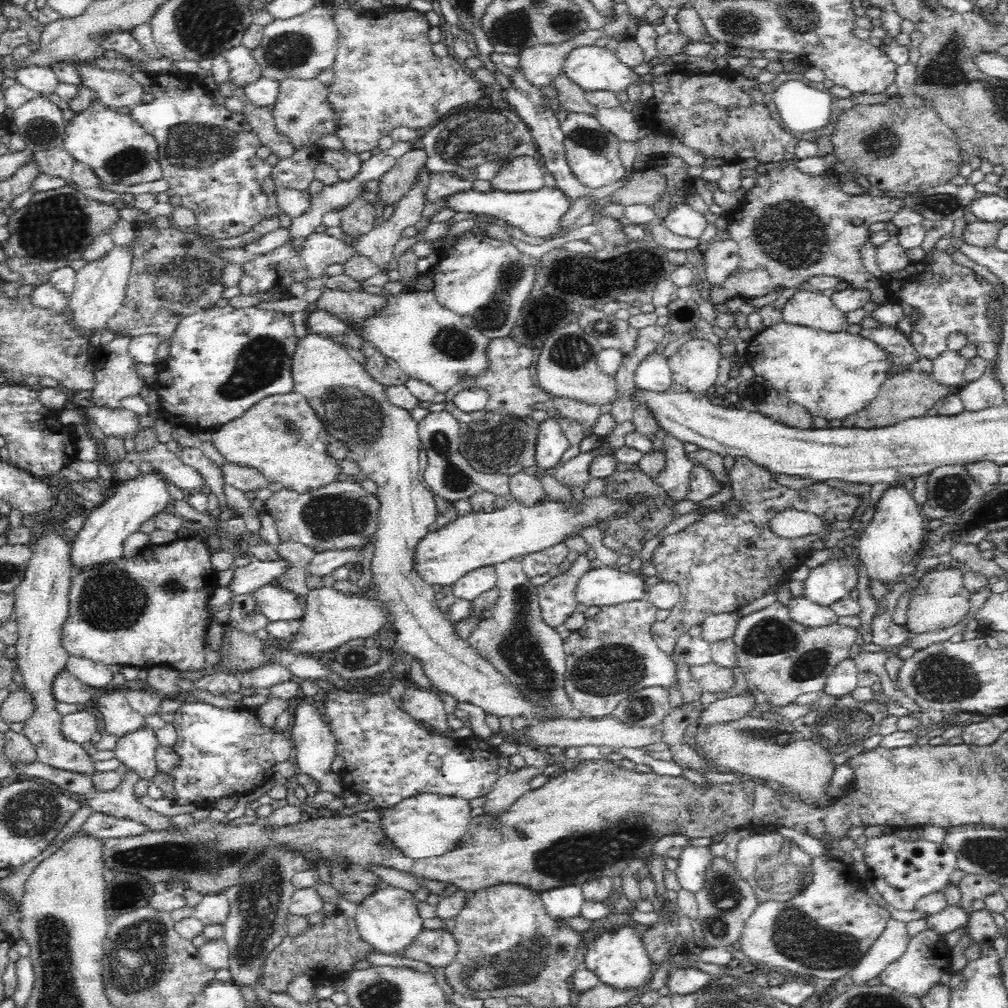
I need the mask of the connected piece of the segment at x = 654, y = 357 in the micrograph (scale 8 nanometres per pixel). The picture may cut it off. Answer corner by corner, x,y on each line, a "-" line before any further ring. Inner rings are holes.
661,350
652,352
635,371
635,383
642,390
648,392
673,392
674,384
671,376
668,360
663,356

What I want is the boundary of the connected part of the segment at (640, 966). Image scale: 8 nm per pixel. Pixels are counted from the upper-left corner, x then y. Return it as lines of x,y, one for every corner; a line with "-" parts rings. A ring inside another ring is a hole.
630,926
602,932
586,950
582,967
592,972
600,983
612,990
636,990
646,984
651,961
636,930

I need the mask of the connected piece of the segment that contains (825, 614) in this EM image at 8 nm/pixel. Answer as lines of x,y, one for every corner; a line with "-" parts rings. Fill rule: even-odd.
803,595
793,597
788,602
790,617
802,625
821,627
838,622
838,615
830,606
820,605

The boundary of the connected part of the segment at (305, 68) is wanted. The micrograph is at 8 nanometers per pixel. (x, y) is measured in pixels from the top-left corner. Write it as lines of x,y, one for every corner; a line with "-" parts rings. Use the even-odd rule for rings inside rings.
328,2
312,7
296,18
274,20
263,28
262,42
251,50
261,76
282,82
288,78
314,80
332,68
338,50
338,29

